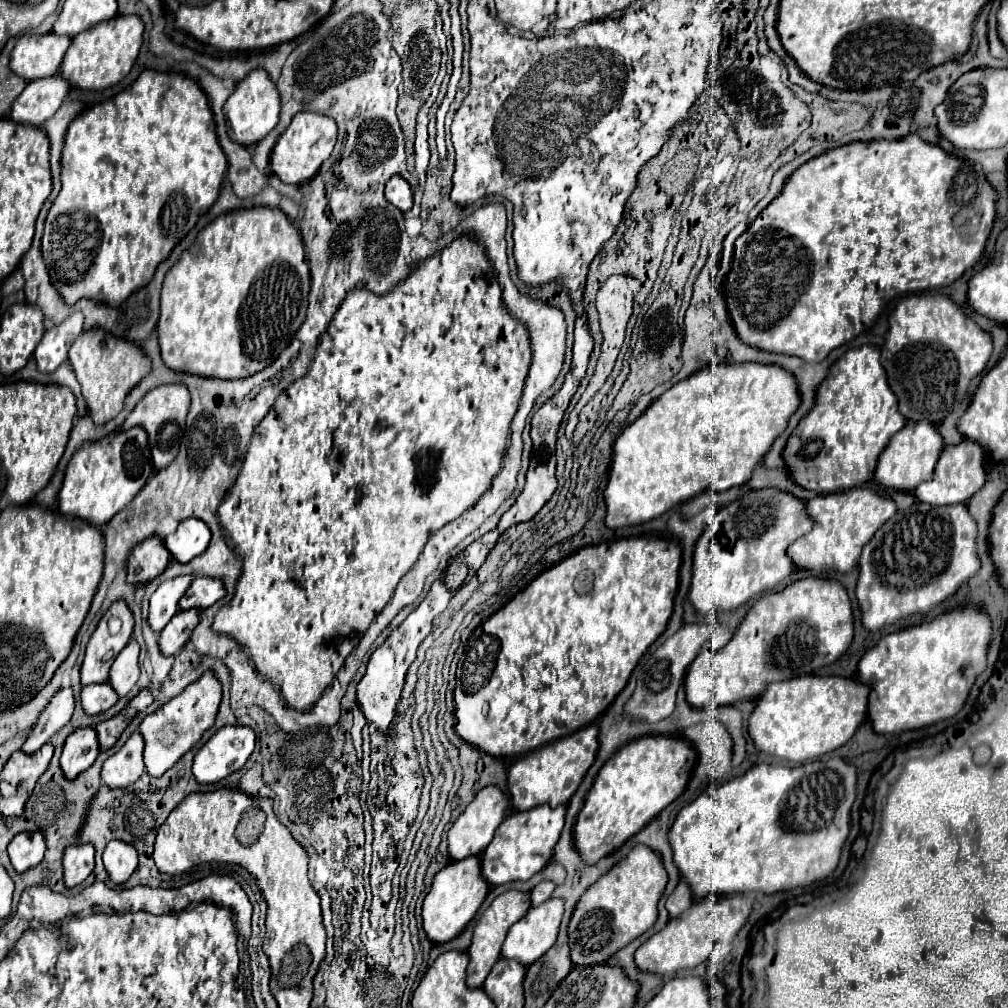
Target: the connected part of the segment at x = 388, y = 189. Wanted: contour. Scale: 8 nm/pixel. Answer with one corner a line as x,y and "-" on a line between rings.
393,176
385,186
385,198
389,204
393,204
397,210
407,212
413,206
413,192
409,184
401,176

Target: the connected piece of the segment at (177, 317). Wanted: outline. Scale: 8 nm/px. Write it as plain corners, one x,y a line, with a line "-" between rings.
279,208
233,210
205,226
195,244
187,248
167,272
161,292
161,318
157,322
163,362
179,372
239,380
267,368
293,340
305,312
311,286
307,254
299,230

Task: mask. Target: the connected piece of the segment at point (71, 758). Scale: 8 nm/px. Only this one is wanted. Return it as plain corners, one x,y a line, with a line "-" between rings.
93,728
75,730
63,746
61,754
61,770
67,778
75,778
83,770
87,770
99,754
99,740

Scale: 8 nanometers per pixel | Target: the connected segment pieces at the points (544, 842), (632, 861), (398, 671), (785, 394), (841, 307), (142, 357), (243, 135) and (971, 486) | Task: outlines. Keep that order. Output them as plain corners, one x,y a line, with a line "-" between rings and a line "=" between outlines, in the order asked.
537,806
527,812
509,814
481,856
481,870
485,880
493,886
501,886
513,880
529,880
541,872
553,858
553,848
559,840
565,812
567,806
557,806
555,810
549,806
=
637,844
625,860
603,874
575,906
569,924
571,960
577,966
599,964
647,932
657,920
657,904
667,886
667,872
661,858
645,844
=
437,580
431,586
431,592
427,594
427,598
419,604
419,608
415,608
405,618
405,622
393,630
393,634
385,640
385,644
371,654
367,672
361,678
361,682
357,684
357,702
359,702
359,708
361,708
367,724
371,724
377,734
385,736
389,732
389,726
391,726
393,718
397,716
397,706
401,700
403,686
405,686
405,676
407,676
409,666
415,660
415,652
417,652
421,640
431,632
433,618
447,608
451,598
453,598
453,594
445,588
445,584
441,580
=
717,364
717,366
707,366
695,374
691,374
689,378
681,380
679,384
671,386
667,392
663,392
645,412
641,418
637,418
637,422
633,422
631,426
627,426
623,430
623,434
615,440
613,446
613,466
611,466
611,474
609,474
609,482
605,488
605,502
607,502
607,518
605,524
609,528
621,528
621,526
631,526
631,524
643,524
647,520
653,520
661,514
665,514
669,508
705,492
705,490
715,490
715,492
725,492
733,486
743,486
749,478
753,468
763,460
763,456
769,452
769,448
773,446
775,438
781,436
787,428
789,418
795,414
795,410
799,408
799,390
797,390
797,380
793,374
789,374
785,368
777,366
777,364
=
909,134
899,140
851,142
841,148
827,150
825,154
799,166
787,178
781,194
757,216
757,220
753,220
747,232
741,234
735,242
733,270
727,274
727,280
725,280
725,300
727,300
727,310
731,314
737,336
745,344
755,346
759,350
799,356
809,364
823,362
831,350
843,346
845,342
865,332
877,320
877,316
889,302
905,294
949,286
967,270
971,270
983,256
985,242
989,238
989,232
995,220
995,204
997,204
997,192
989,184
979,164
971,160
955,158
947,154
945,150
941,150
937,144
923,142
921,138
917,138
917,134
=
99,328
83,330
77,336
77,340
69,350
69,362
81,384
81,392
85,396
89,416
97,426
115,418
121,412
127,394
151,372
151,360
137,344
117,338
=
263,68
253,70
247,78
243,78
237,84
235,92
225,102
229,138
233,138
233,142
239,142
243,146
257,144
277,126
279,110
281,110
281,98
279,98
279,92
277,92
271,76
=
963,440
957,446
945,446
945,450
941,452
941,458
935,466
935,474
929,482
923,482
921,486
917,486
917,490
913,492
917,496
919,502
931,504
931,506
949,506
949,504
967,504
969,498
973,498
973,494
977,494
977,490
981,490
981,486
985,486
987,482
987,474
985,474
985,450
973,442
973,440

